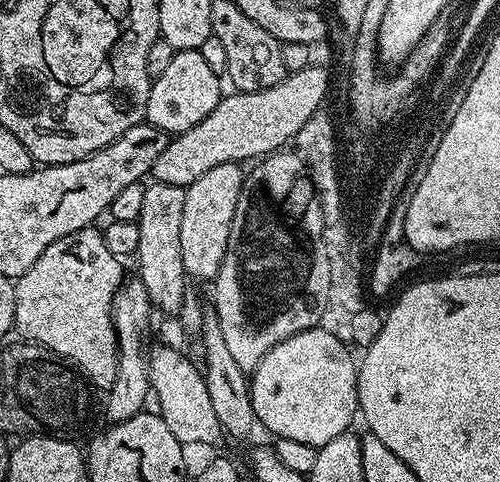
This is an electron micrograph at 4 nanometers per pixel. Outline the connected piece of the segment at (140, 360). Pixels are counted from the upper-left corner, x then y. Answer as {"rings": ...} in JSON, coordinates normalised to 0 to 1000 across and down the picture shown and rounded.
{"rings":[[[278,579],[244,581],[226,622],[226,676],[234,689],[234,768],[230,795],[208,817],[212,876],[236,882],[278,861],[302,832],[298,803],[298,737],[290,724],[298,707],[298,664],[310,651],[308,633],[298,627],[294,595]]]}

